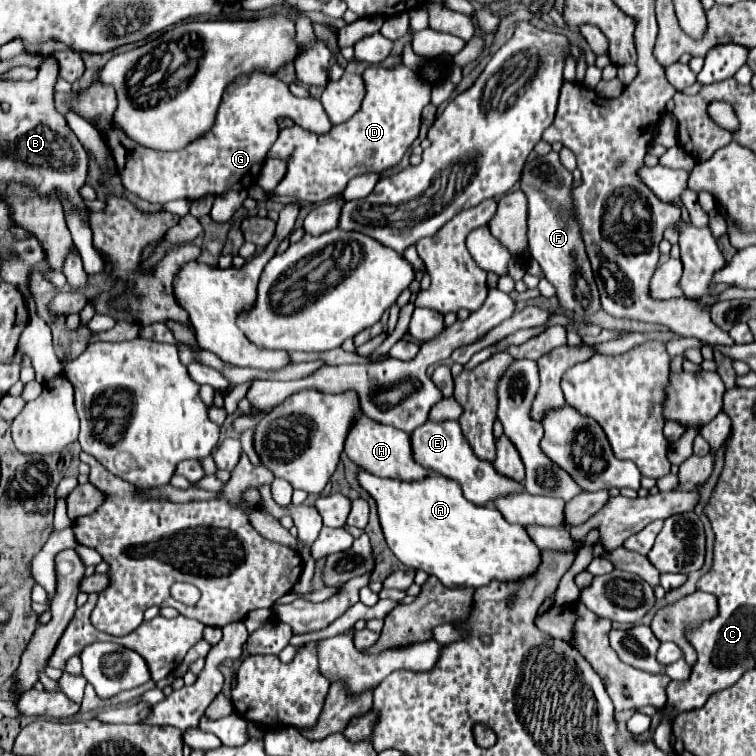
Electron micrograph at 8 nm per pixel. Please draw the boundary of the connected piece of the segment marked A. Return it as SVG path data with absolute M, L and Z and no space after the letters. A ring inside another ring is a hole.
M358 468L358 484L376 500L380 526L382 526L386 544L394 552L394 556L402 564L414 570L424 570L426 574L436 576L448 588L456 588L456 586L480 588L480 586L490 584L492 578L520 580L524 576L534 574L540 564L540 550L536 548L536 544L530 540L530 536L526 534L522 526L508 524L496 508L480 508L468 502L462 496L460 486L446 476L428 474L422 480L406 482L406 480L394 480L394 478L378 478Z

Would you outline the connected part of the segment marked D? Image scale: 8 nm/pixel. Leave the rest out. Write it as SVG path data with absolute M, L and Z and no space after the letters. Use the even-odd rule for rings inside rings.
M370 66L362 78L366 82L366 98L360 112L348 122L332 126L328 134L314 134L300 126L280 130L268 158L288 160L288 172L272 193L257 186L248 190L249 197L262 201L270 195L283 195L318 204L342 194L346 184L364 172L380 174L400 164L412 142L418 138L422 108L430 104L430 86L406 66Z

